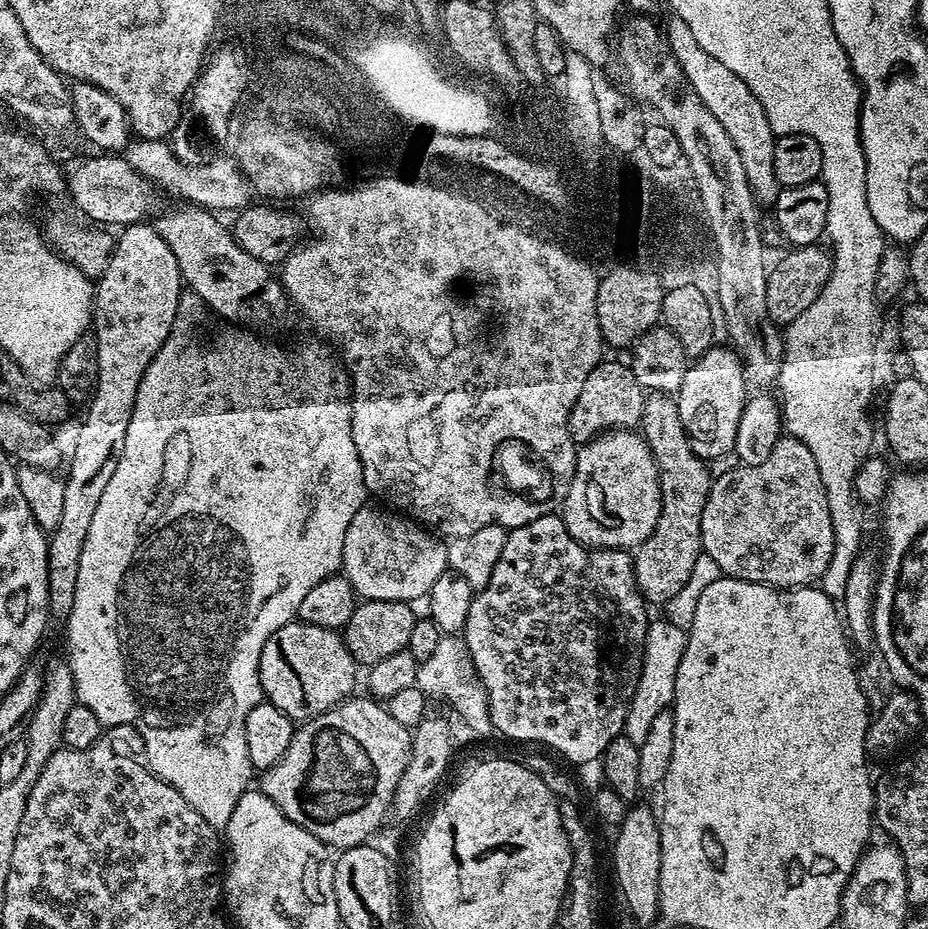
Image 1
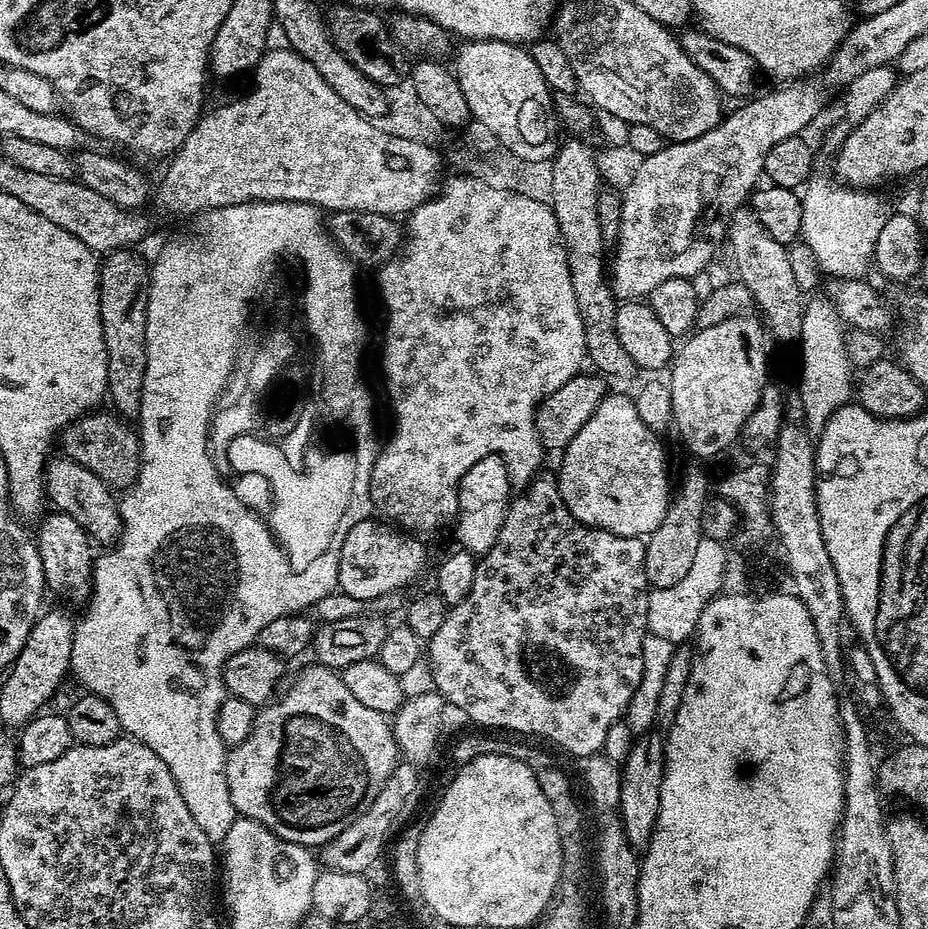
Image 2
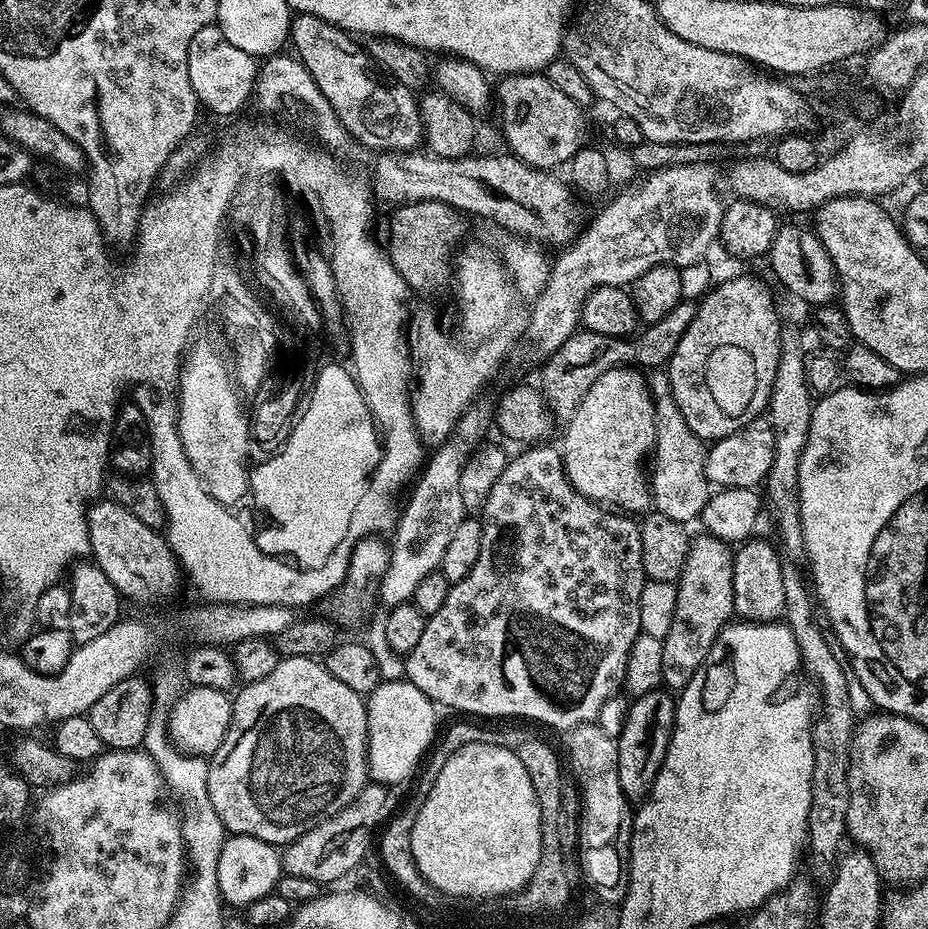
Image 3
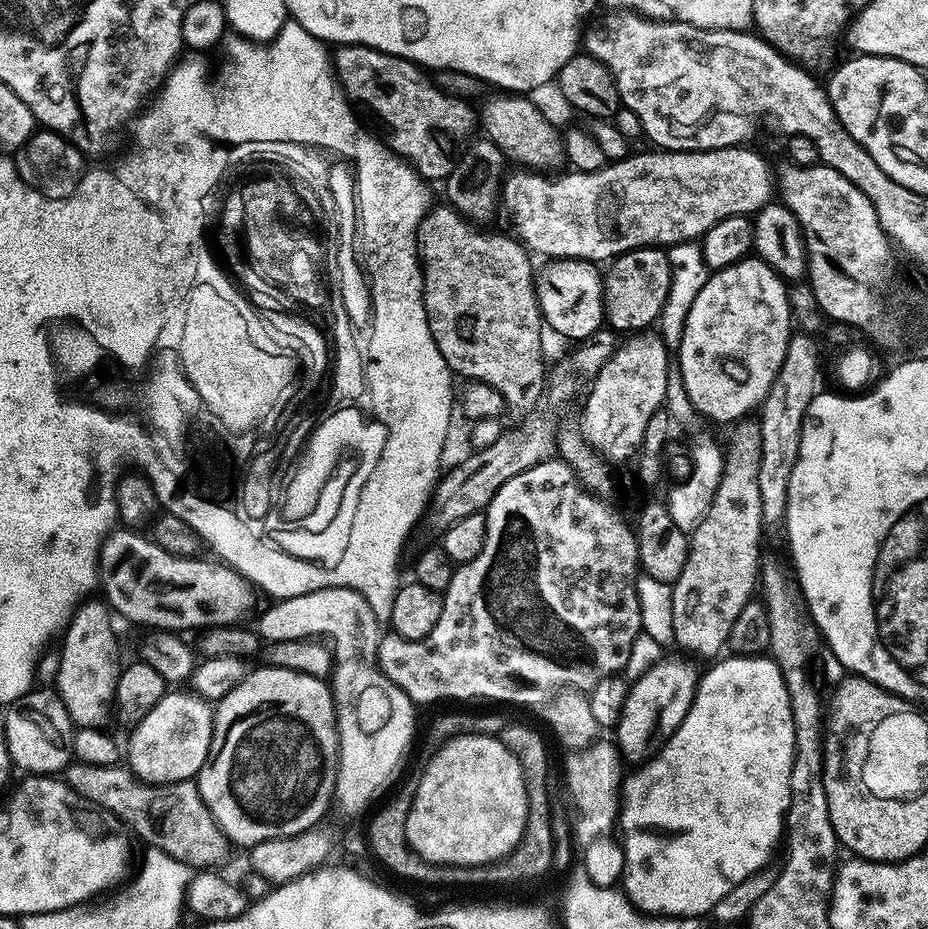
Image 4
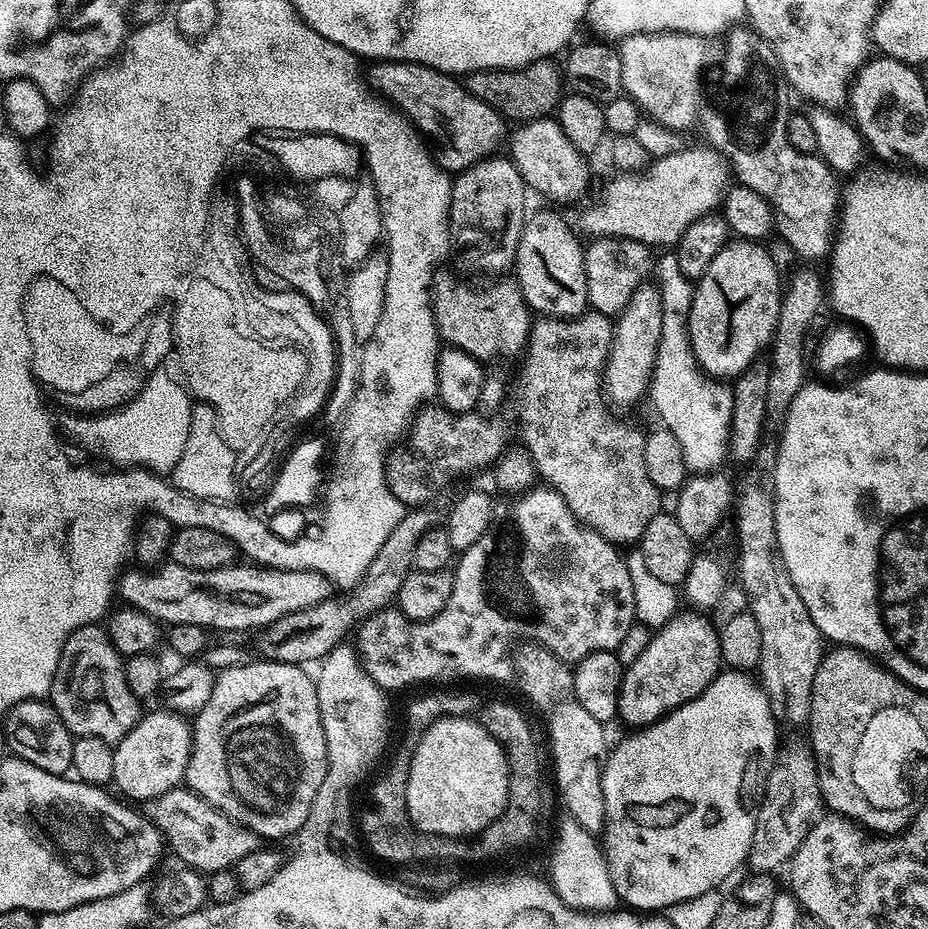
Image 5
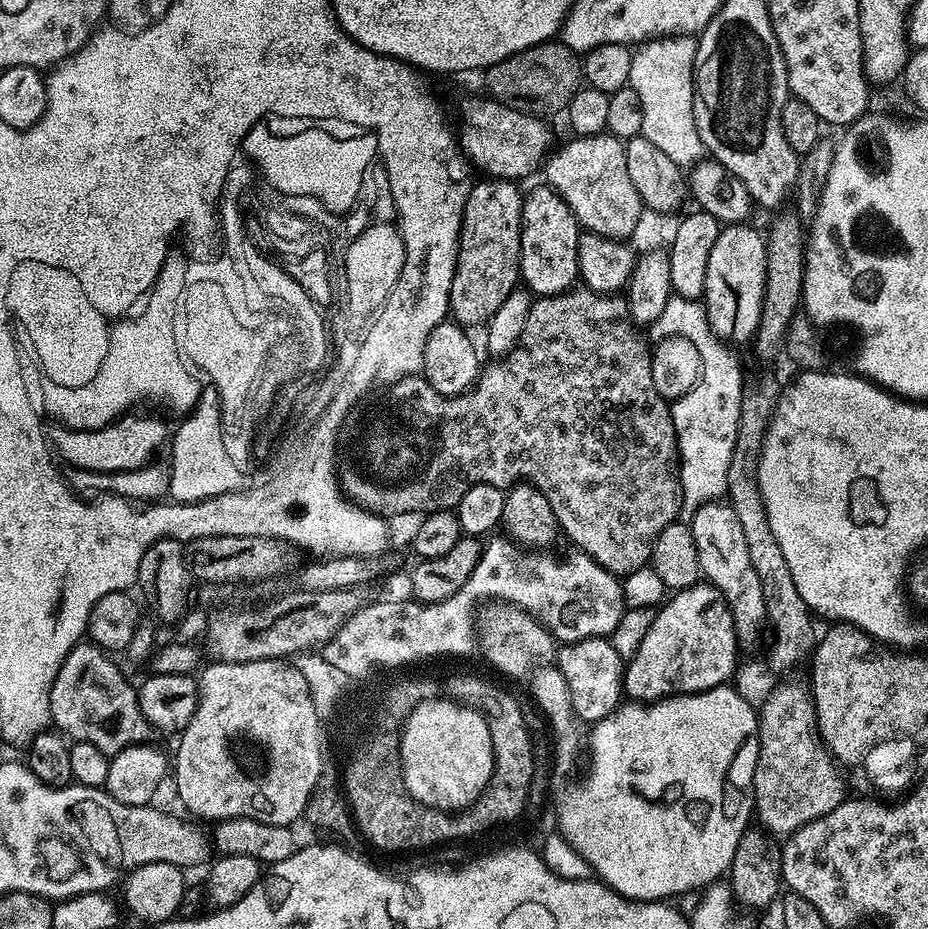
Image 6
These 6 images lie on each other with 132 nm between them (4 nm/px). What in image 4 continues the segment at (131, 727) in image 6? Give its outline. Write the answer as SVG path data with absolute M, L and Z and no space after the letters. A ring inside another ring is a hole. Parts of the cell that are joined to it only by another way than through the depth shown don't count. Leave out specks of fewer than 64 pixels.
M85 599L73 612L63 629L64 645L60 648L60 669L56 672L54 688L69 712L73 725L94 728L109 719L112 694L121 665L116 664L115 634L112 633L113 613L103 599Z

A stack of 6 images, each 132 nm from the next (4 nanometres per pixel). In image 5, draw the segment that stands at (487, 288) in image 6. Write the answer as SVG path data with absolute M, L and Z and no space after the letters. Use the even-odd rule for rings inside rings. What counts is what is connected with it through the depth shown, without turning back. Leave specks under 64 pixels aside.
M493 154L483 160L479 160L477 164L472 164L465 172L459 173L452 182L452 197L450 198L450 214L448 222L450 225L451 235L454 237L454 244L460 247L460 252L473 264L476 268L500 268L496 270L504 270L504 267L511 265L516 258L520 235L523 234L523 228L526 221L526 211L524 212L524 192L526 193L526 185L520 176L520 171L512 163L511 159L500 157L500 154Z

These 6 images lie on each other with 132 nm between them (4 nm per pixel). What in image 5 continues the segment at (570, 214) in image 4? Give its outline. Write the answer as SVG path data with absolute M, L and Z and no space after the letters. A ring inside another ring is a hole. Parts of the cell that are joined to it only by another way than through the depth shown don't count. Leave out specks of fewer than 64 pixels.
M711 146L704 148L681 147L668 156L655 158L639 171L616 172L604 184L596 205L584 216L584 228L592 238L633 240L649 246L675 246L694 221L715 213L730 191L730 165L721 152Z

